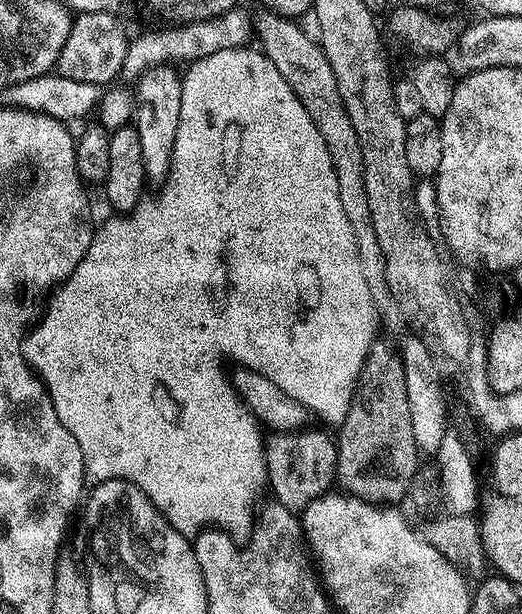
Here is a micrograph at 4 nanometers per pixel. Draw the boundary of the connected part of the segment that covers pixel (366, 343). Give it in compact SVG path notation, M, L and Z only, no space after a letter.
M253 49L249 55L240 54L242 53L236 53L231 56L231 58L233 57L232 63L216 63L218 59L215 55L207 56L205 59L197 59L187 68L189 71L185 75L183 73L180 85L181 116L178 117L177 136L174 139L172 168L169 169L167 182L162 187L162 192L164 193L157 203L142 201L134 210L117 214L112 217L116 219L108 219L101 227L99 224L95 228L86 257L74 269L74 273L70 273L65 279L61 280L55 290L47 296L46 304L48 303L48 308L45 309L44 316L42 316L42 311L39 318L35 320L35 323L37 322L36 328L32 332L29 330L22 339L24 360L35 371L36 378L47 389L50 401L54 405L54 413L58 413L58 421L62 421L62 425L66 425L66 429L70 429L70 433L74 433L74 441L78 441L78 449L82 449L85 476L91 480L95 475L104 475L107 479L125 479L134 485L138 485L150 497L152 504L161 511L168 524L189 537L195 536L201 527L207 525L215 525L220 529L229 529L228 527L251 528L254 523L252 498L256 495L256 486L262 483L266 475L264 469L264 445L266 439L263 434L260 436L261 424L256 416L241 403L240 394L232 387L229 378L226 375L222 375L219 355L229 355L230 358L237 359L235 362L239 366L249 367L258 373L262 373L267 379L272 379L274 385L278 385L278 389L282 389L282 393L294 397L309 412L337 411L337 413L340 413L351 405L355 385L360 379L360 370L366 361L366 353L370 349L372 342L378 337L378 331L376 331L376 323L378 324L376 303L372 299L370 285L366 285L366 276L362 273L362 261L358 253L354 229L350 225L350 221L346 219L345 210L342 209L342 197L338 197L338 177L334 173L334 165L330 161L330 149L326 149L326 141L322 141L322 133L318 133L314 121L310 121L310 113L306 113L302 101L298 101L294 89L290 89L290 85L286 85L286 77L282 77L282 73L278 73L278 69L274 69L274 61L270 61L256 49Z

